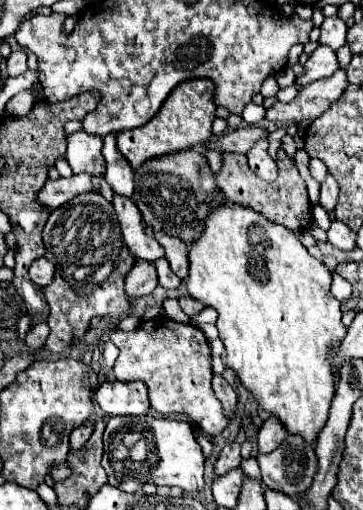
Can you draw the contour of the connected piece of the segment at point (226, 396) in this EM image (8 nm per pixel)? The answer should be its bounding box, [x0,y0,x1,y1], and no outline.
[212,376,236,416]

